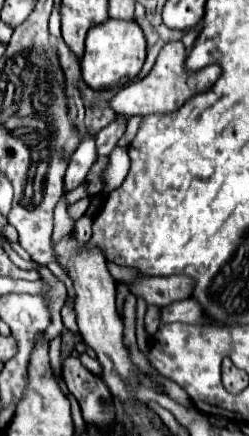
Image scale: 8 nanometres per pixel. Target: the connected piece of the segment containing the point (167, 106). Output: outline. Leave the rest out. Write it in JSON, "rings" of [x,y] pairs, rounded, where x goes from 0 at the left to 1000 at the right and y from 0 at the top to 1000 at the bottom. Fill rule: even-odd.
{"rings":[[[679,96],[655,106],[647,124],[631,128],[631,142],[614,151],[614,161],[598,165],[598,174],[582,174],[574,183],[526,188],[518,197],[486,202],[462,225],[446,229],[446,248],[486,261],[486,266],[590,266],[590,261],[679,261],[703,257],[711,248],[727,248],[751,225],[783,220],[791,211],[839,206],[863,183],[880,179],[888,161],[880,147],[855,151],[823,151],[815,161],[791,165],[751,165],[743,161],[743,133],[751,133],[751,115],[727,96]]]}

